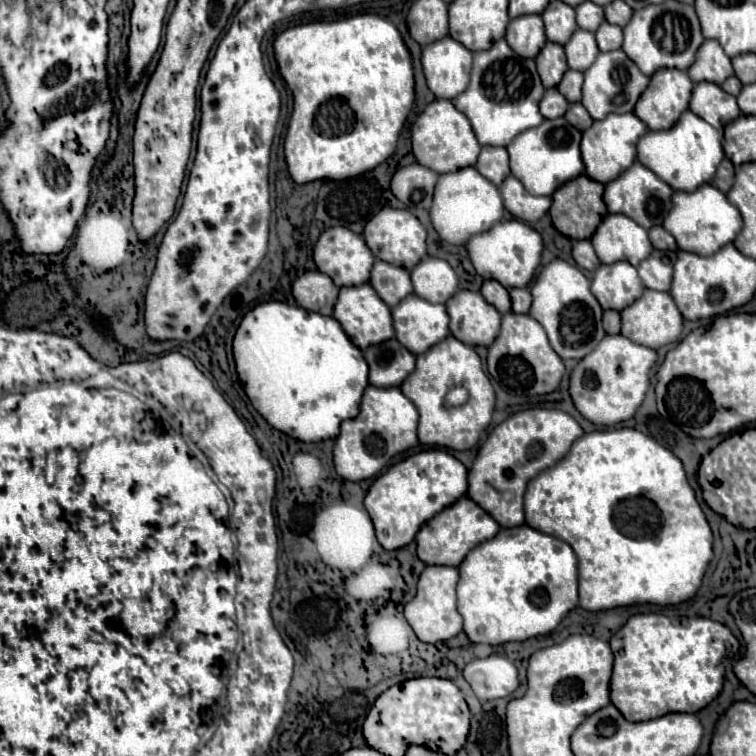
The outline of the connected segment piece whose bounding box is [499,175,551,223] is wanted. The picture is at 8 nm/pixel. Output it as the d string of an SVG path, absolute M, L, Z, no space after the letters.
M509 175L501 185L499 185L501 197L503 197L503 205L505 209L527 223L535 223L539 221L551 207L551 197L537 197L537 195L529 195L521 181L515 179L513 175Z

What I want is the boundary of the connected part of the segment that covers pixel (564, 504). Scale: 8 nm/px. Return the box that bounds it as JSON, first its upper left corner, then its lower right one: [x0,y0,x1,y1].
[525,429,713,611]

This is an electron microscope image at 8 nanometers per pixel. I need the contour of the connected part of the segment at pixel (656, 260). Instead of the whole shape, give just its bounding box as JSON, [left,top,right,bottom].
[639,251,675,291]

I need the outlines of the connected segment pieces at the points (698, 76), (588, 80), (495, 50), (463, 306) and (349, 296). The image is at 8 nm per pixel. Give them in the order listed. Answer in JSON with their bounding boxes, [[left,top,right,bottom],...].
[[687,39,733,85],[583,51,649,119],[453,39,545,147],[445,291,501,347],[333,283,395,351]]

